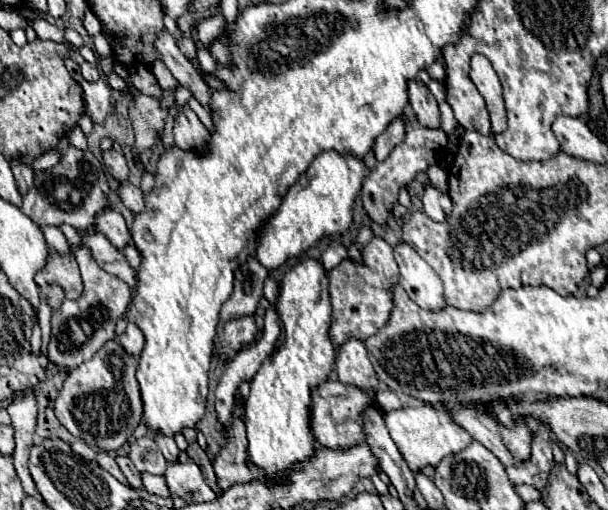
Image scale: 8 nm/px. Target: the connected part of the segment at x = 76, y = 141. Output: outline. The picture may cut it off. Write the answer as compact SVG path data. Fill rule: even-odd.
M77 126L75 130L71 130L71 132L67 134L67 138L69 138L69 144L71 144L73 148L87 150L87 138L85 138L85 134L81 132L81 128L79 128L79 126Z

